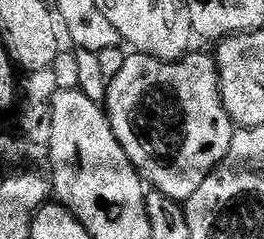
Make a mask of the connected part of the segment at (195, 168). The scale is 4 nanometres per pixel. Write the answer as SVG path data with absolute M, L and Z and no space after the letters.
M189 51L178 60L159 60L157 56L145 56L143 54L125 55L120 67L115 69L114 75L107 81L106 111L108 121L112 123L114 134L124 148L124 152L128 155L128 161L136 167L137 172L155 191L161 192L161 194L179 202L188 201L194 194L194 190L198 190L198 186L202 186L202 182L206 182L209 174L220 165L222 158L226 158L226 154L230 150L230 142L232 141L232 133L234 131L230 114L225 110L224 102L220 97L220 74L216 69L216 61L209 53L207 56L204 52L196 51Z

